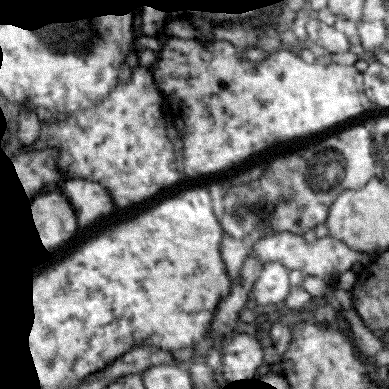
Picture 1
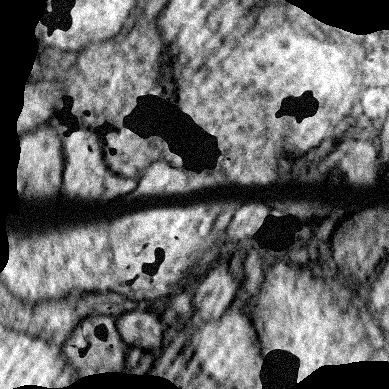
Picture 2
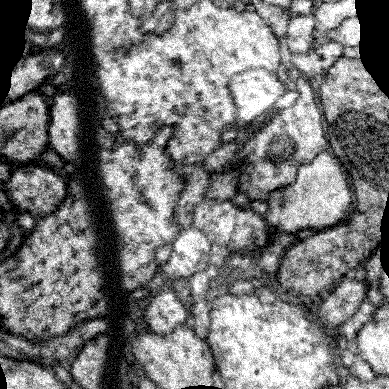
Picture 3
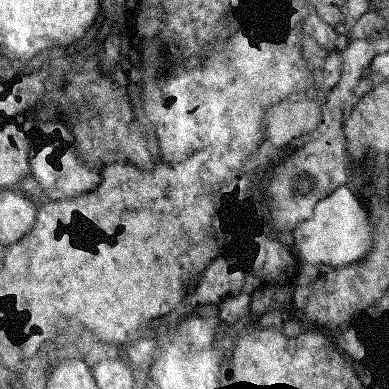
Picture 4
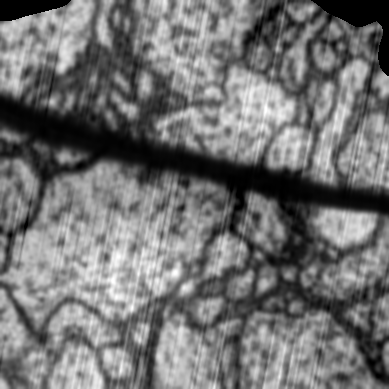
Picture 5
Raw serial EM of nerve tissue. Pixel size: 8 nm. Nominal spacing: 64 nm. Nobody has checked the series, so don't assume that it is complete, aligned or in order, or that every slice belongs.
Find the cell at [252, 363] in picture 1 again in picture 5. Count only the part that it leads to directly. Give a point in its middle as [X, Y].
[204, 311]

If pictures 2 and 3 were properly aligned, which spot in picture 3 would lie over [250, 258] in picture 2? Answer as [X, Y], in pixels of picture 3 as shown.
[195, 290]

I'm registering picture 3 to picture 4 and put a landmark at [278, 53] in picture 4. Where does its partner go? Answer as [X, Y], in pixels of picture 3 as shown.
[235, 23]

